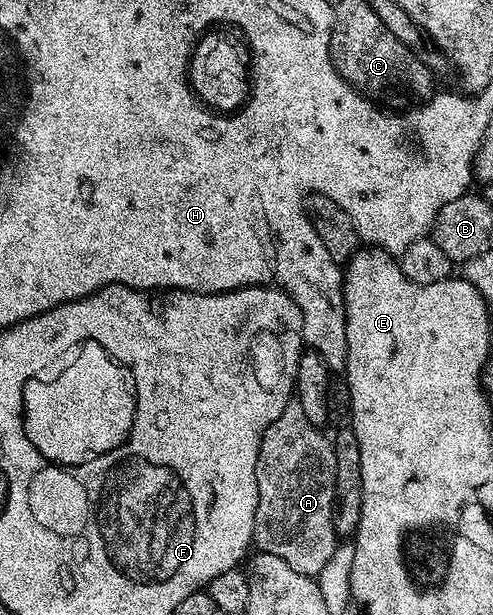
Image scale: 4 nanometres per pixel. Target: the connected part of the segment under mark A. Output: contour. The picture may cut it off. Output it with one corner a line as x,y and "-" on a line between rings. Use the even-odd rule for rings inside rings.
292,399
278,419
269,423
257,455
257,515
253,545
258,552
285,559
293,571
318,578
337,548
335,488
337,455
330,436
309,423
305,407

